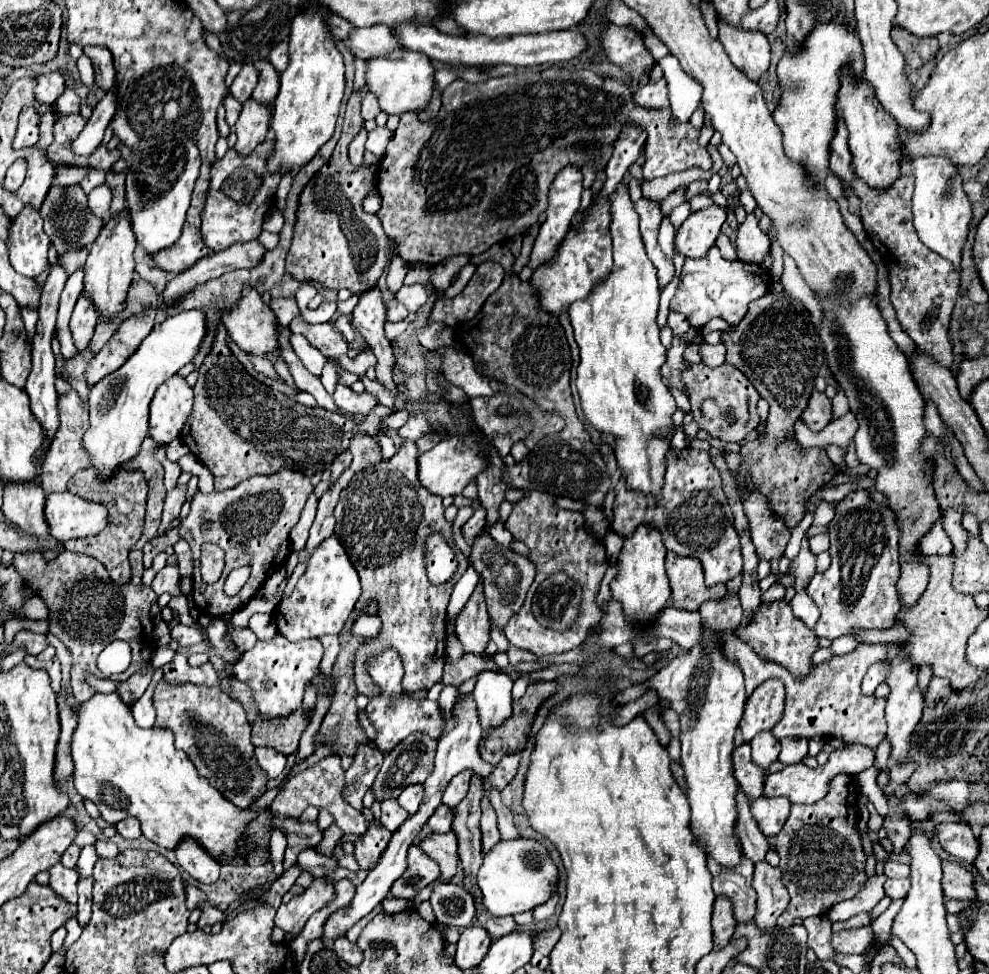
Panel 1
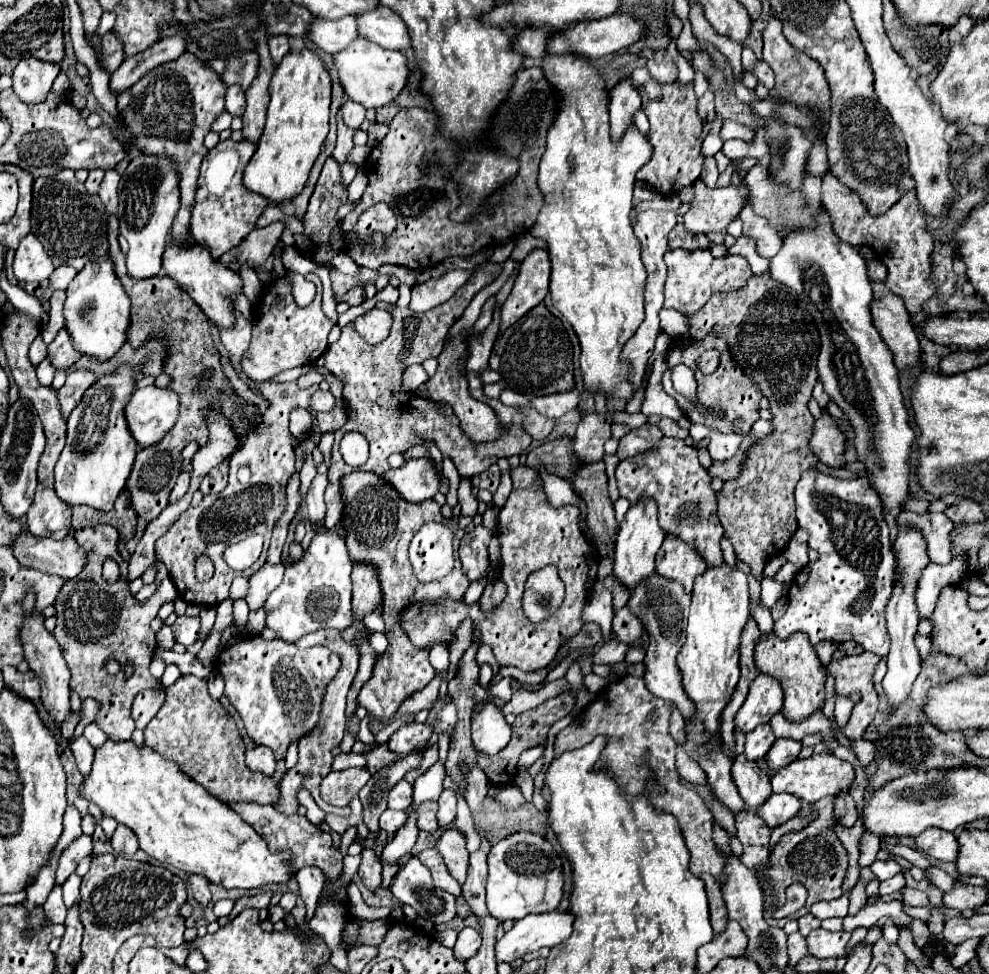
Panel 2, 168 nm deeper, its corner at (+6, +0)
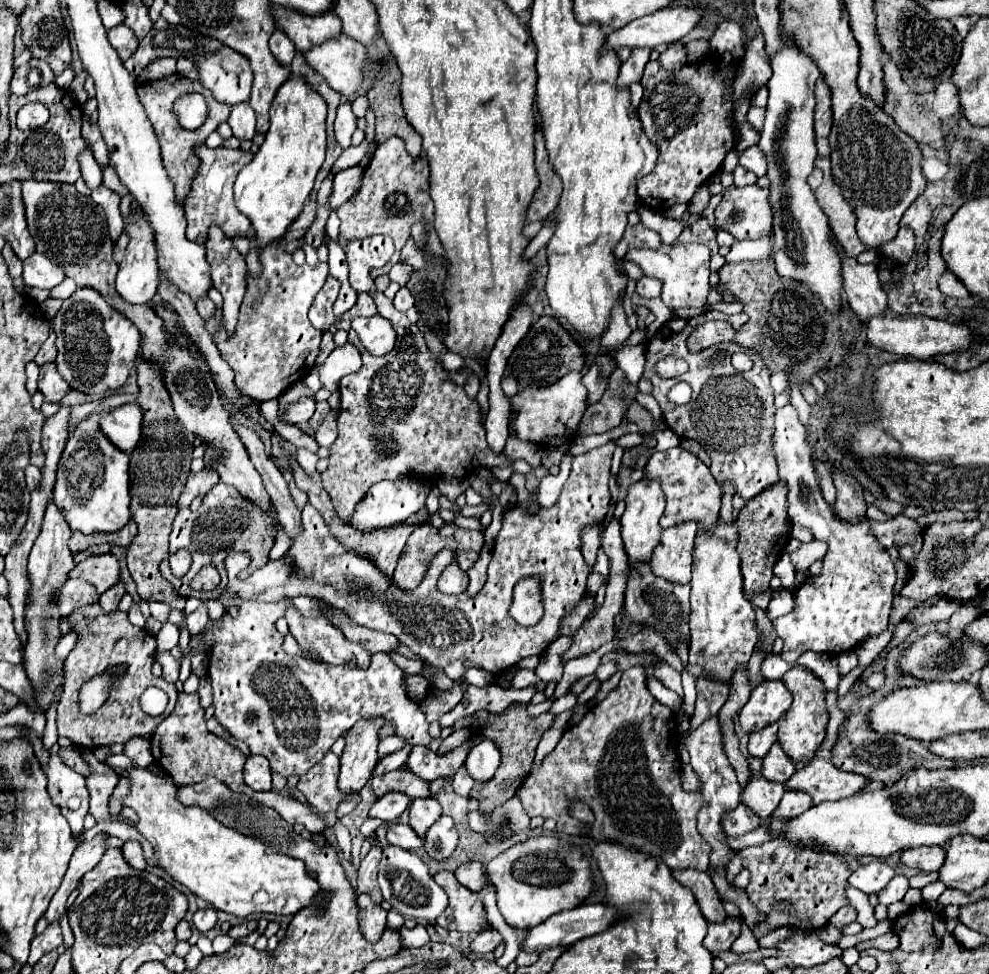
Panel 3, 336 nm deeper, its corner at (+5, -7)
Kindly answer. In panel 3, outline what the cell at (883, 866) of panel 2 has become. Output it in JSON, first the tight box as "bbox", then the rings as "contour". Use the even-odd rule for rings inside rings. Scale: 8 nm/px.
{"bbox":[849,861,895,895],"contour":[[[871,861],[867,865],[861,865],[857,871],[853,871],[853,875],[849,877],[849,885],[871,895],[871,893],[879,893],[893,879],[893,875],[895,871],[889,865],[881,861]]]}

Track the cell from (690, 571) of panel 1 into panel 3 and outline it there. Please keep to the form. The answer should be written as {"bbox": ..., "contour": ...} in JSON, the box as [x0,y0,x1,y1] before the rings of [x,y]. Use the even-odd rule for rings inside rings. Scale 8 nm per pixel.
{"bbox":[649,521,697,583],"contour":[[[683,521],[677,527],[661,531],[659,545],[649,561],[651,571],[657,577],[669,579],[673,583],[689,583],[691,561],[693,561],[693,539],[697,533],[695,521]]]}

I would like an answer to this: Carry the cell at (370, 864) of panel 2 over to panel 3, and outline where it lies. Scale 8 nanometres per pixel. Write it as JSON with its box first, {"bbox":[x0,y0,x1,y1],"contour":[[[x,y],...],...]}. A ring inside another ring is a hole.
{"bbox":[357,895,387,943],"contour":[[[359,895],[357,907],[359,907],[359,931],[361,931],[361,935],[371,943],[379,941],[385,927],[387,927],[387,923],[385,923],[387,911],[381,907],[373,907],[369,895]]]}

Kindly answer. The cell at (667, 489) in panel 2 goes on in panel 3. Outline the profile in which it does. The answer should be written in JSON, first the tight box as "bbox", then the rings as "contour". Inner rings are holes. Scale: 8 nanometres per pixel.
{"bbox":[645,447,721,529],"contour":[[[673,447],[667,449],[663,453],[653,453],[647,467],[645,467],[647,477],[651,479],[661,479],[665,497],[667,497],[667,507],[665,513],[659,519],[661,529],[673,527],[677,523],[683,521],[697,521],[699,527],[701,523],[715,523],[719,517],[719,509],[721,509],[721,495],[719,495],[719,485],[715,481],[715,477],[711,475],[709,467],[699,461],[693,453]]]}

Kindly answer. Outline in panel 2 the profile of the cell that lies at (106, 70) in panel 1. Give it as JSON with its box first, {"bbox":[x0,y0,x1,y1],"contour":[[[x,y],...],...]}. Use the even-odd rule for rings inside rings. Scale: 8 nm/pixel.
{"bbox":[98,32,124,74],"contour":[[[110,32],[104,34],[102,40],[100,40],[100,58],[98,58],[98,62],[110,74],[124,62],[124,52],[120,48],[120,42]]]}

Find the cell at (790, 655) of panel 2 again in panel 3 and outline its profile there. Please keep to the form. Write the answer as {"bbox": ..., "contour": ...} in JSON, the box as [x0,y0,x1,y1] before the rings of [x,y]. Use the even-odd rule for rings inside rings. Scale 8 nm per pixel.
{"bbox":[779,667,827,763],"contour":[[[795,667],[793,671],[787,671],[783,677],[783,683],[791,691],[793,703],[785,711],[785,715],[779,719],[779,743],[793,763],[807,763],[815,757],[819,745],[825,739],[825,729],[827,729],[825,687],[811,671],[803,667]]]}

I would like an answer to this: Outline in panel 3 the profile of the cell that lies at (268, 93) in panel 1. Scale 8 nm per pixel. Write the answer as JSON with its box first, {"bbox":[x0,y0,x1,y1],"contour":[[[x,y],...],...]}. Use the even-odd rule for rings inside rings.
{"bbox":[195,47,253,105],"contour":[[[221,47],[219,51],[203,55],[195,61],[195,67],[199,71],[201,85],[209,89],[217,101],[229,105],[249,101],[253,71],[241,53]]]}

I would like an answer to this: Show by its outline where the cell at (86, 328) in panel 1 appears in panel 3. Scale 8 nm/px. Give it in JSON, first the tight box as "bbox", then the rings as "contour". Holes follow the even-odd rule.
{"bbox":[39,363,69,403],"contour":[[[49,363],[49,365],[41,367],[39,391],[43,393],[43,397],[45,397],[47,403],[59,403],[67,395],[69,385],[65,385],[65,381],[61,379],[61,375],[57,375],[55,363]]]}

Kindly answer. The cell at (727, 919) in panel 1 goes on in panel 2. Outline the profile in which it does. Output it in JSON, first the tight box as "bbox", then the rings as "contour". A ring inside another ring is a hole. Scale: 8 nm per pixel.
{"bbox":[700,876,728,936],"contour":[[[700,876],[706,882],[706,892],[708,892],[708,904],[710,904],[710,922],[714,928],[714,936],[720,936],[726,930],[728,924],[728,912],[726,904],[722,898],[722,888],[712,880],[712,876]]]}

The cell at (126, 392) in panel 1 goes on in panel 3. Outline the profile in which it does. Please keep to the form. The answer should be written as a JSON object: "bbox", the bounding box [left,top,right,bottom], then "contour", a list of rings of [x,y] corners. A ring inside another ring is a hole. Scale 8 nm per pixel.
{"bbox":[53,415,131,533],"contour":[[[101,415],[89,417],[79,423],[73,437],[59,459],[57,483],[53,489],[53,503],[63,513],[71,531],[91,533],[113,533],[123,529],[131,521],[129,511],[129,455],[117,451],[103,435],[97,431]]]}

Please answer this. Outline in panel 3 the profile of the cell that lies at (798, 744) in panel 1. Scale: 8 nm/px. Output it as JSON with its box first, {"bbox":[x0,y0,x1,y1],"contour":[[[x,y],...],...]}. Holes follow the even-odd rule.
{"bbox":[761,743,795,783],"contour":[[[775,743],[771,747],[771,751],[763,757],[763,767],[761,767],[761,775],[769,781],[777,781],[777,783],[785,783],[789,781],[789,777],[795,773],[795,763],[785,755],[785,751],[781,749],[779,743]]]}

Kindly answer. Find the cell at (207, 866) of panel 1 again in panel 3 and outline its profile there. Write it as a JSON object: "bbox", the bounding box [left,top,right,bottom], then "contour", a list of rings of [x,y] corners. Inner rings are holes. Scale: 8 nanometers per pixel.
{"bbox":[193,909,217,933],"contour":[[[199,909],[193,915],[193,927],[201,933],[207,933],[209,929],[213,929],[217,923],[217,913],[213,909]]]}

